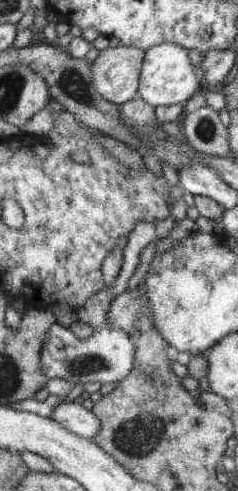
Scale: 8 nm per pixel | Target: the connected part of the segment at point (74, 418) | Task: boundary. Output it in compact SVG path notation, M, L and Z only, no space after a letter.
M61 402L52 410L50 418L85 439L98 434L100 428L99 418L91 410L74 402Z

